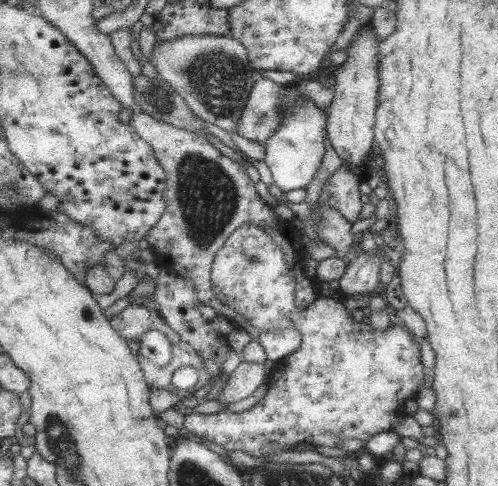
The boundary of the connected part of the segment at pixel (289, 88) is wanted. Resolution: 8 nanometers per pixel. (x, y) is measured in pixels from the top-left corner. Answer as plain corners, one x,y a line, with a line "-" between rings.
295,81
287,84
280,97
281,122
279,122
279,128
262,145
264,148
262,161
269,168
273,184
278,186
282,193
306,187
315,176
325,151
323,132
327,126
327,120
323,115
323,110
317,109
308,99
308,97
301,96
299,83

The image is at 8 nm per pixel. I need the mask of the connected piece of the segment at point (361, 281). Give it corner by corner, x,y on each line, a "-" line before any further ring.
381,248
371,256
360,251
355,258
345,266
343,276
337,284
341,292
355,296
369,295
380,287
379,269
384,255

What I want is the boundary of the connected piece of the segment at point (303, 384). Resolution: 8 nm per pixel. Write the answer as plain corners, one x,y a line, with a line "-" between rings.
247,223
240,227
237,227
233,231
233,236
229,235
229,240
225,239
225,248
221,248
221,252
217,253
217,260
213,259
213,290
212,292
217,292
218,300
225,300
225,305
229,305
231,309
235,309
236,312
245,320
247,323
252,324
257,330
262,332
280,331
289,328
293,328
300,333
302,337
302,343
297,348
293,357
279,359
273,368
267,374
268,384
267,391
264,396
249,409
233,413
226,411
218,411
213,414
201,414
201,413
189,413
183,417
183,431
190,437
194,439
200,438
207,440
210,443
216,444
217,446
225,449
225,451
241,451
249,456
255,457
256,459
260,457
261,452
264,452
264,448
268,448
268,444
272,444
280,451
287,451
293,449
296,444
300,442
304,445
319,445
325,447
338,448
340,440
361,440
363,442
367,441
371,436
375,436
377,433
392,430
395,422
399,421
401,417
407,415
404,410
404,404
407,399
415,400
417,396
417,390
423,382
423,368
419,364
419,352
417,352
417,346
413,342
408,330
405,326
392,325
385,331
373,331
370,325
367,324
366,320
361,322
361,326
355,323
351,316
349,315
350,310
346,310
344,305
341,304
341,300
333,300
330,298
318,298
311,306
304,309
297,309
294,304
294,271
290,269
287,260
285,259
285,254
279,246
277,246
264,229
255,226
255,224

